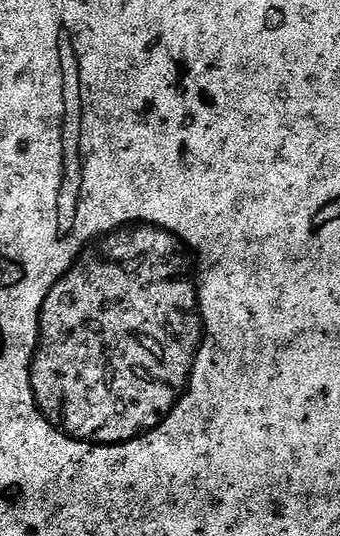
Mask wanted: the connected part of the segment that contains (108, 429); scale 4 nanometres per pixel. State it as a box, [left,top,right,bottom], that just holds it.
[27,218,205,462]

